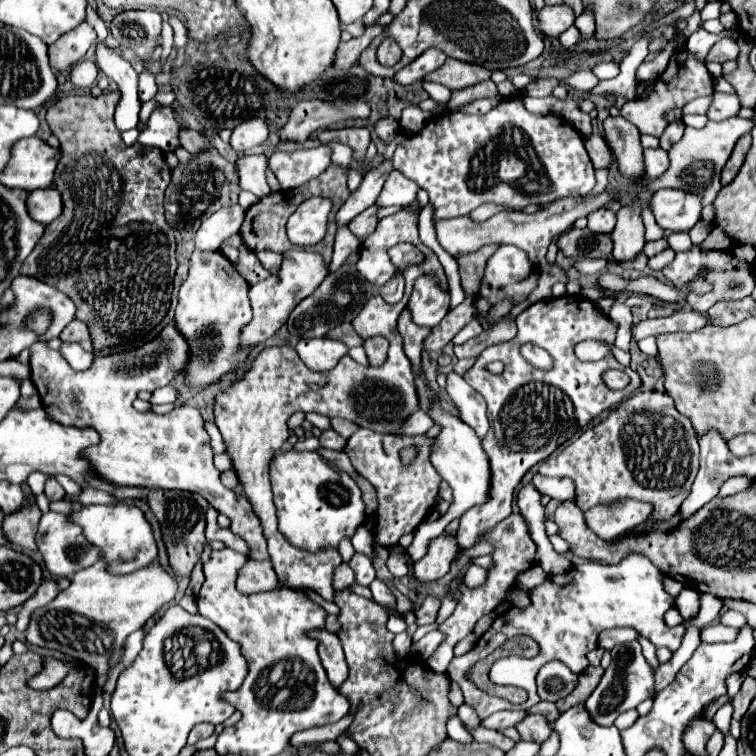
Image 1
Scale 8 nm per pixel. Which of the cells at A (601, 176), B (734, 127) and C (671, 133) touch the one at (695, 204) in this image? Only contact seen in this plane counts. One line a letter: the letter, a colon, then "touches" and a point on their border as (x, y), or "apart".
A: apart
B: touches (682, 190)
C: apart

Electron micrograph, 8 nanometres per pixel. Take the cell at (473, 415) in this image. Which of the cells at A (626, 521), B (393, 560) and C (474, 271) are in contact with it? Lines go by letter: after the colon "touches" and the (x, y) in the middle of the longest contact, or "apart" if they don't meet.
A: apart
B: apart
C: apart

